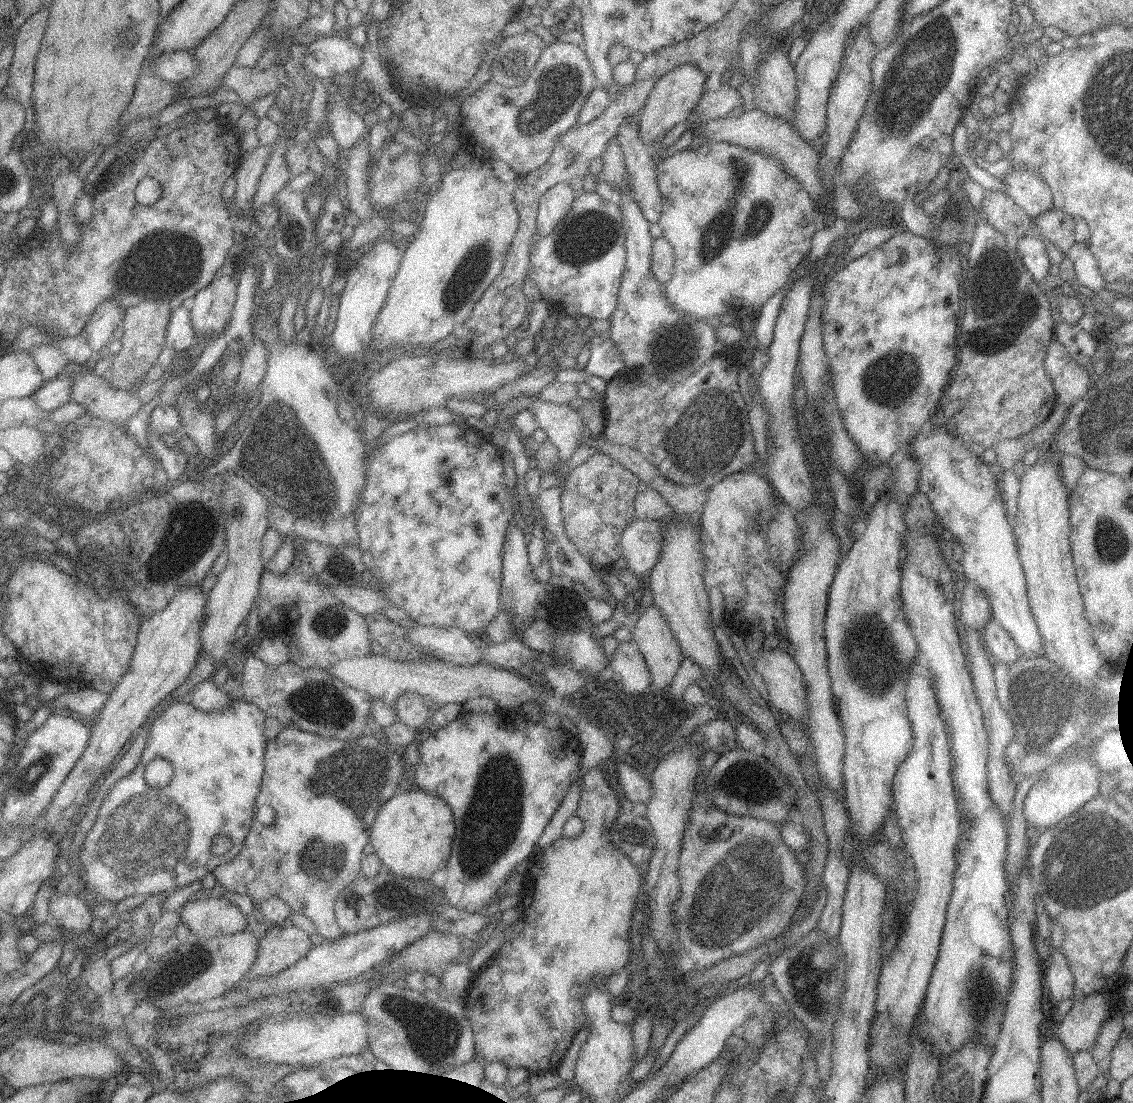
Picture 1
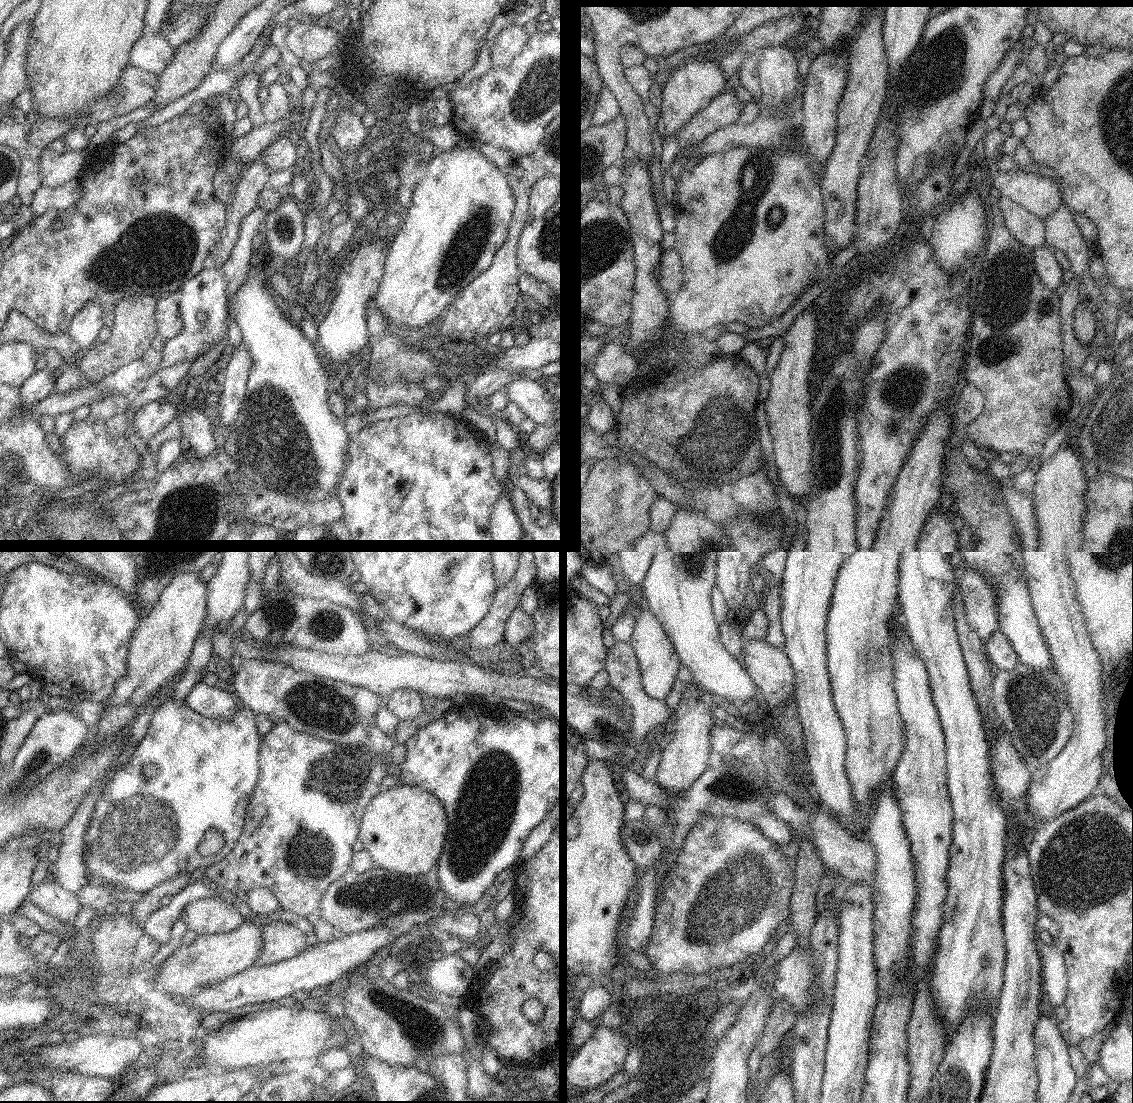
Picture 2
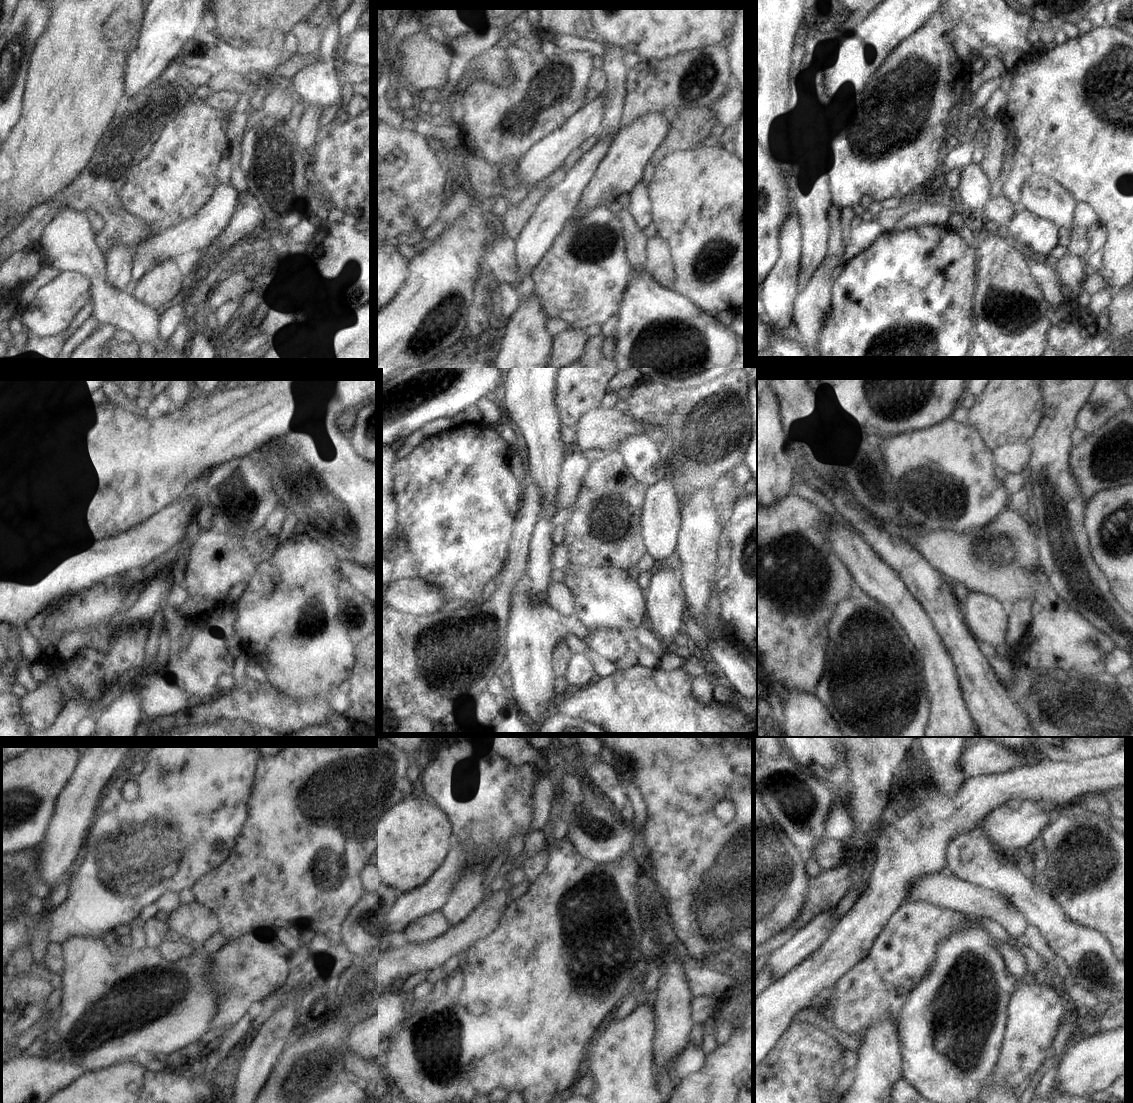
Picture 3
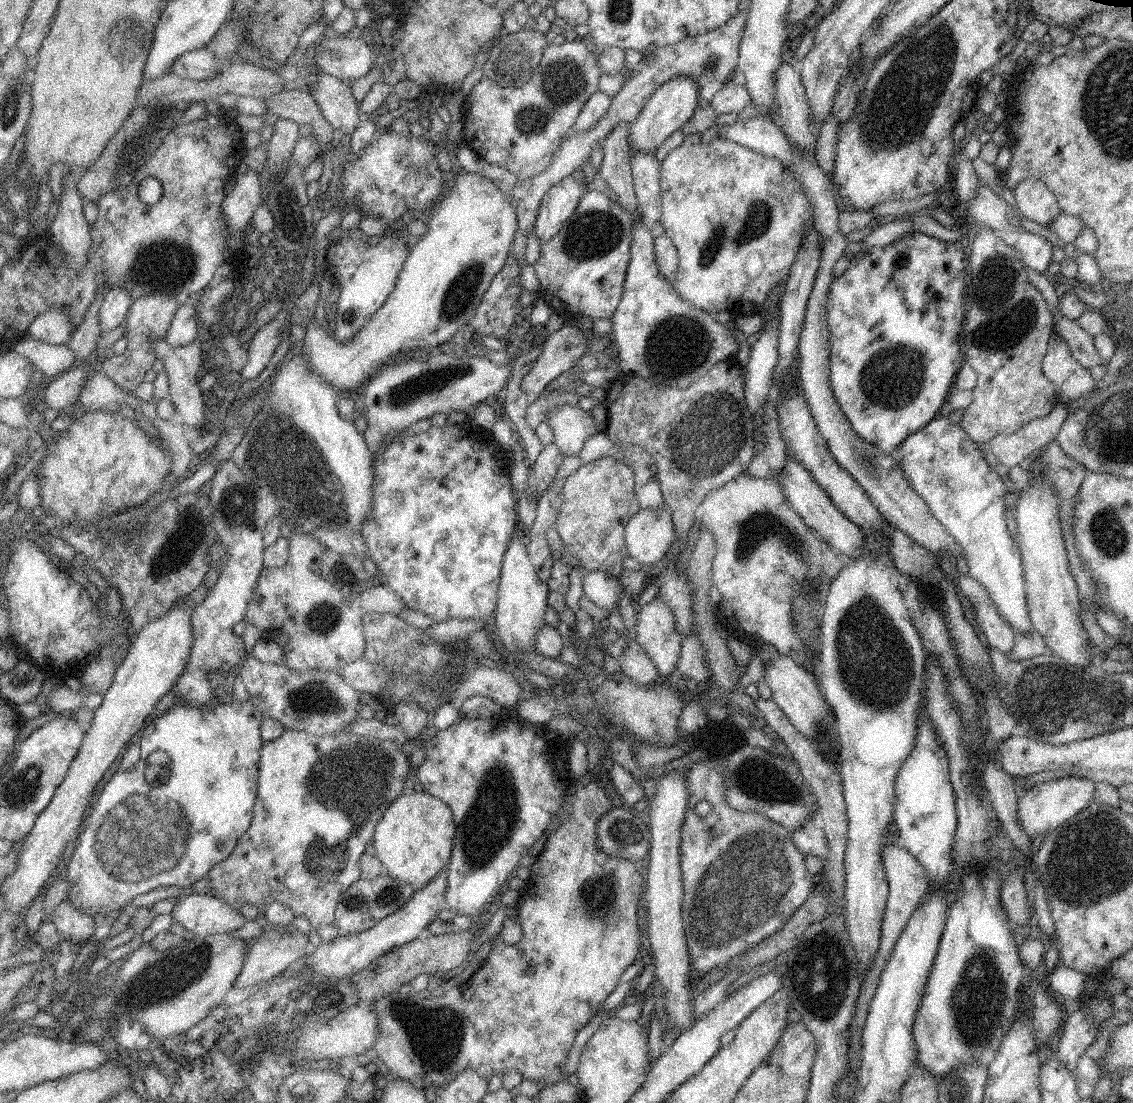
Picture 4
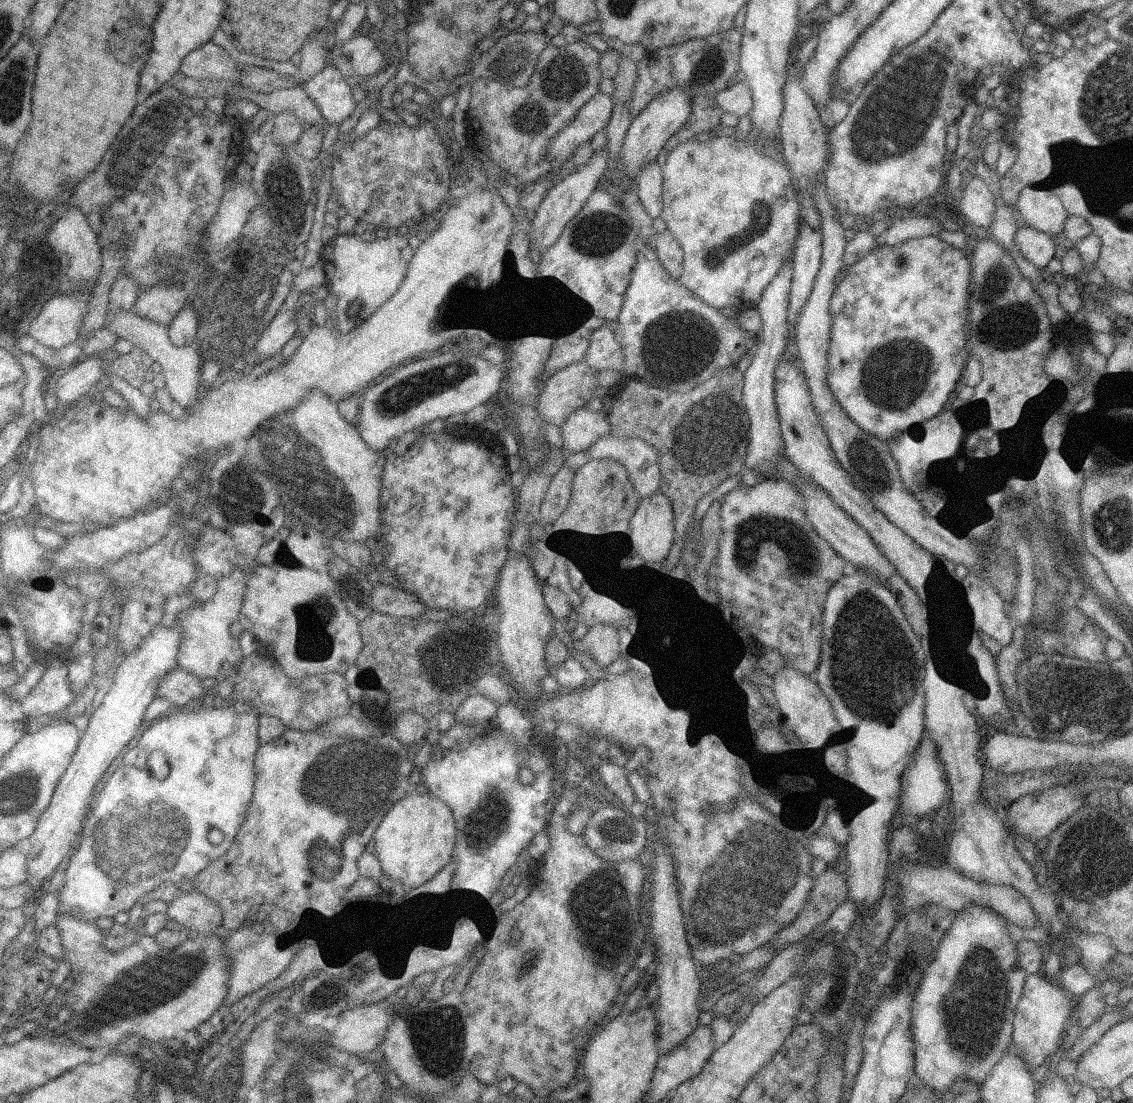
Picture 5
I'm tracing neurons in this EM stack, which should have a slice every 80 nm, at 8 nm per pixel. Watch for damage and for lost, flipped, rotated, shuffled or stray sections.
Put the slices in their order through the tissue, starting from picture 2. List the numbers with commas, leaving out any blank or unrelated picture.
2, 1, 4, 5, 3

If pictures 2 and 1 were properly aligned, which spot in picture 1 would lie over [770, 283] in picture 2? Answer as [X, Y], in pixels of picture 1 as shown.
[756, 277]

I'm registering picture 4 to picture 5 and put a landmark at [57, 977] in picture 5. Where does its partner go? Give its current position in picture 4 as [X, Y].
[57, 977]

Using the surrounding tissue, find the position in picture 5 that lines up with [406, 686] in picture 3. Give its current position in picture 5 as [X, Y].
[401, 689]

